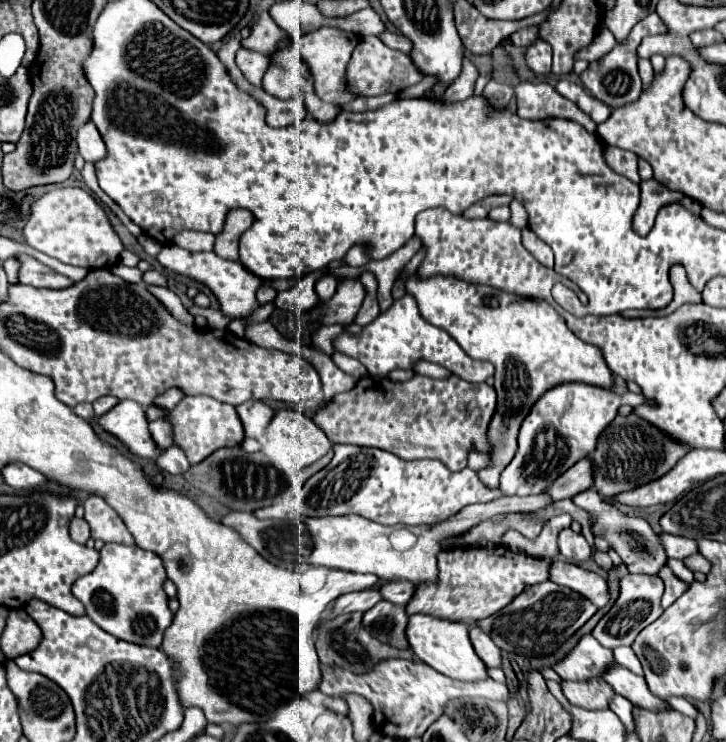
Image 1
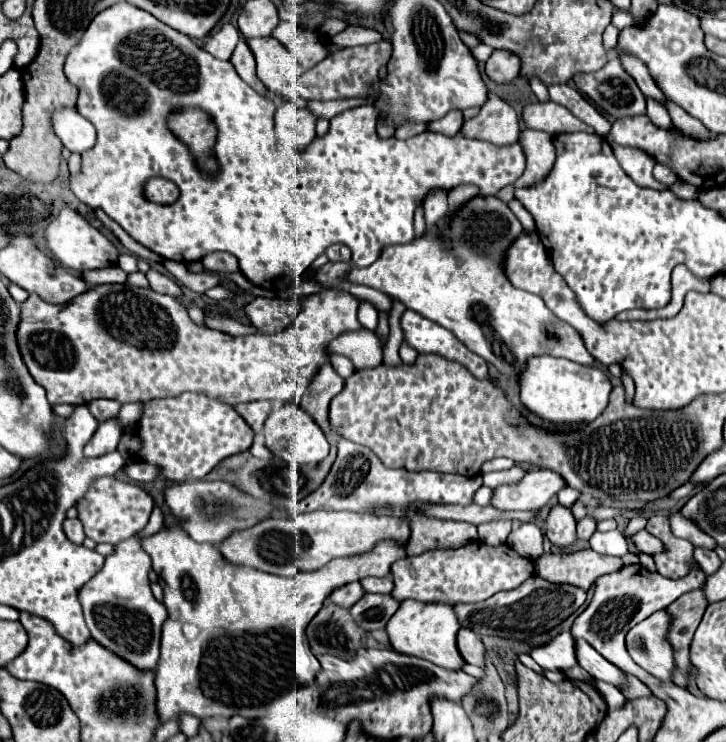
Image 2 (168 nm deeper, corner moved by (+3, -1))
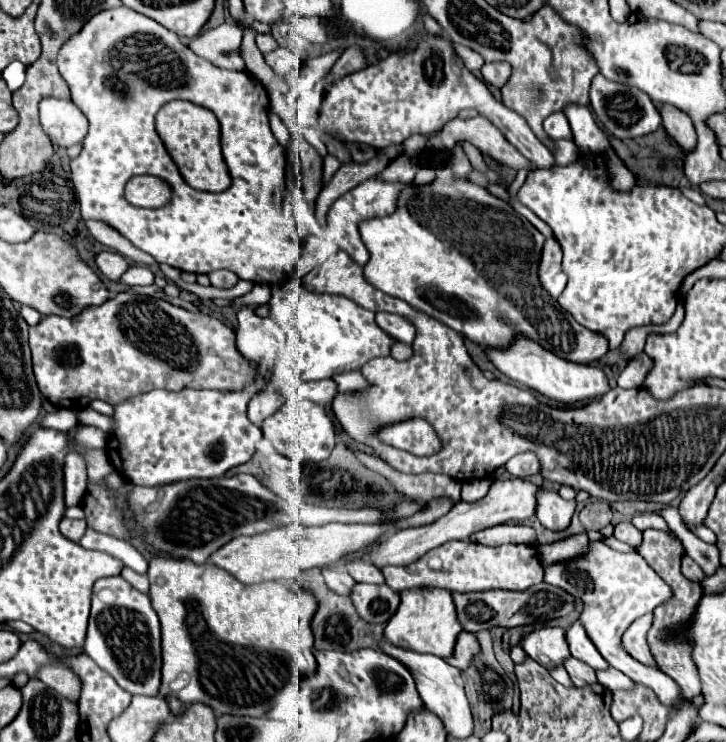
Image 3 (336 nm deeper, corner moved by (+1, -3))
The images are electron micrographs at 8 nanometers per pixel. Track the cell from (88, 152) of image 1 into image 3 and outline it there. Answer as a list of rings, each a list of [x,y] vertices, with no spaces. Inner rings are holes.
[[[46,97],[40,101],[38,111],[40,125],[52,143],[60,147],[72,147],[84,141],[88,121],[70,99]]]

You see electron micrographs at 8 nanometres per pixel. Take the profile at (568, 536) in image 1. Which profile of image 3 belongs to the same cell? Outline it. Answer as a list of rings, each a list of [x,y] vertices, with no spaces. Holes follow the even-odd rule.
[[[544,487],[538,489],[536,499],[538,499],[536,515],[546,529],[562,531],[570,525],[576,501],[566,501],[556,491],[550,491],[550,489],[544,489]]]

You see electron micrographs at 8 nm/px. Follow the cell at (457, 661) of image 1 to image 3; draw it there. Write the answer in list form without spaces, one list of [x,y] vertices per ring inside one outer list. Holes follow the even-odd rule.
[[[406,589],[400,593],[400,605],[384,629],[384,637],[402,647],[418,653],[432,653],[446,659],[454,651],[454,643],[462,625],[456,619],[456,607],[450,591],[446,589]]]

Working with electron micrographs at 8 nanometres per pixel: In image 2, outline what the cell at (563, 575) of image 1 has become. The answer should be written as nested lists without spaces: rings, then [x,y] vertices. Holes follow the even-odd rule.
[[[592,549],[578,553],[544,553],[534,561],[538,577],[550,583],[568,583],[588,591],[600,575],[615,572],[623,566],[620,557],[600,555]]]

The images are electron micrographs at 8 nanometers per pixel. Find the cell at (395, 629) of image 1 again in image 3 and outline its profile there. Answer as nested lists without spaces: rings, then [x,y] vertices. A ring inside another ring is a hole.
[[[356,583],[350,595],[360,617],[368,623],[386,623],[400,605],[400,595],[388,585]]]

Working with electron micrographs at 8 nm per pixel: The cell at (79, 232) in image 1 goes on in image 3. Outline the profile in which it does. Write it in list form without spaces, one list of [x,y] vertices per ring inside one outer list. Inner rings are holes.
[[[104,251],[104,253],[98,253],[96,255],[96,265],[98,269],[112,281],[118,281],[126,271],[128,271],[128,261],[118,255],[118,253],[110,253],[110,251]]]

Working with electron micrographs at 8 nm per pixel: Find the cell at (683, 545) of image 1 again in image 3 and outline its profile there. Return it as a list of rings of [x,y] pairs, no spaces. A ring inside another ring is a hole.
[[[622,521],[622,523],[614,525],[614,537],[618,541],[624,541],[624,543],[632,545],[632,547],[642,543],[642,531],[638,531],[630,521]]]

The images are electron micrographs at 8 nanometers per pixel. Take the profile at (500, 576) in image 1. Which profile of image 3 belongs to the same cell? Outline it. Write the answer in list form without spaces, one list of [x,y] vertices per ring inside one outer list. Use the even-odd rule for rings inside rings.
[[[450,541],[428,551],[412,565],[406,565],[406,567],[386,565],[380,571],[386,579],[386,585],[396,593],[404,589],[414,589],[414,587],[442,587],[458,593],[486,591],[486,589],[526,591],[532,585],[540,583],[544,577],[536,547],[532,545],[486,547],[472,541]]]

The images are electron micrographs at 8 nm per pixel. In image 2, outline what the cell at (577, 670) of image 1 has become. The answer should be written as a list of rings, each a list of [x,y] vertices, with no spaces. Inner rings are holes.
[[[570,631],[560,633],[548,647],[536,647],[530,657],[546,671],[568,671],[578,665],[576,659],[576,641]]]

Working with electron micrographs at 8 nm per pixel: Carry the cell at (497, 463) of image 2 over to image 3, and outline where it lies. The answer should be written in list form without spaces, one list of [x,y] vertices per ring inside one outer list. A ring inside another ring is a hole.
[[[520,453],[516,457],[512,457],[506,463],[506,471],[514,477],[530,477],[540,473],[540,459],[536,457],[536,453]]]

